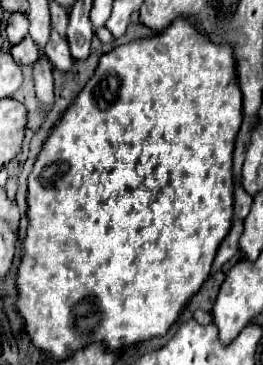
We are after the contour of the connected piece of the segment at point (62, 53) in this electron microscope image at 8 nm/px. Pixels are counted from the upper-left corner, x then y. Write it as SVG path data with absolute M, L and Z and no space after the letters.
M56 31L50 33L50 41L46 43L46 55L48 55L48 61L54 69L66 73L70 71L74 59L70 55L70 49L68 49L68 41L62 39Z

